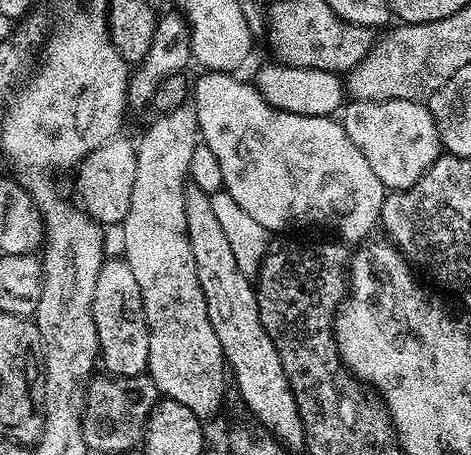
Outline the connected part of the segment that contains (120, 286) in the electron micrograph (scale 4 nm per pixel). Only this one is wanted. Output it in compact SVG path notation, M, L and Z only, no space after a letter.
M107 257L100 268L100 276L96 280L96 292L92 296L92 316L96 320L100 362L103 367L106 365L105 373L116 378L131 378L137 374L147 373L150 333L140 284L136 284L136 276L132 276L132 268L127 264L125 257L117 257Z

